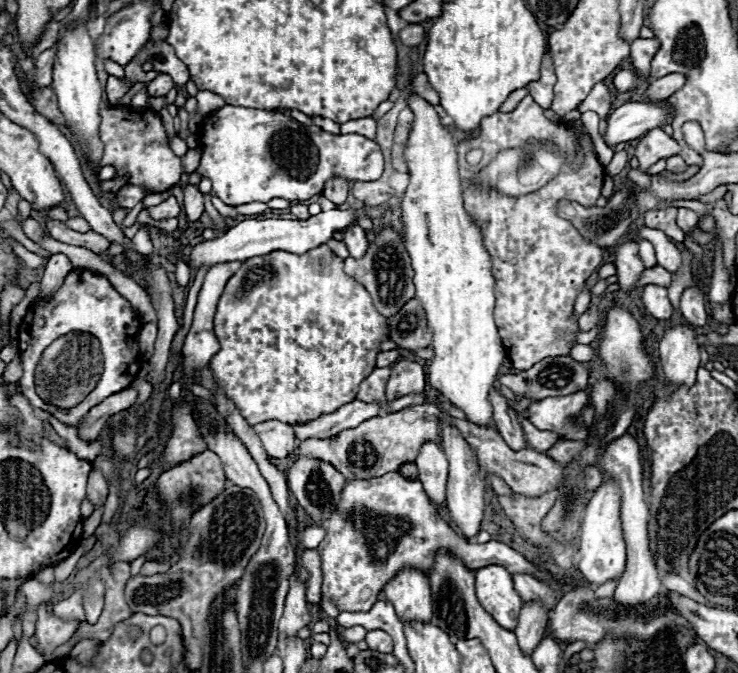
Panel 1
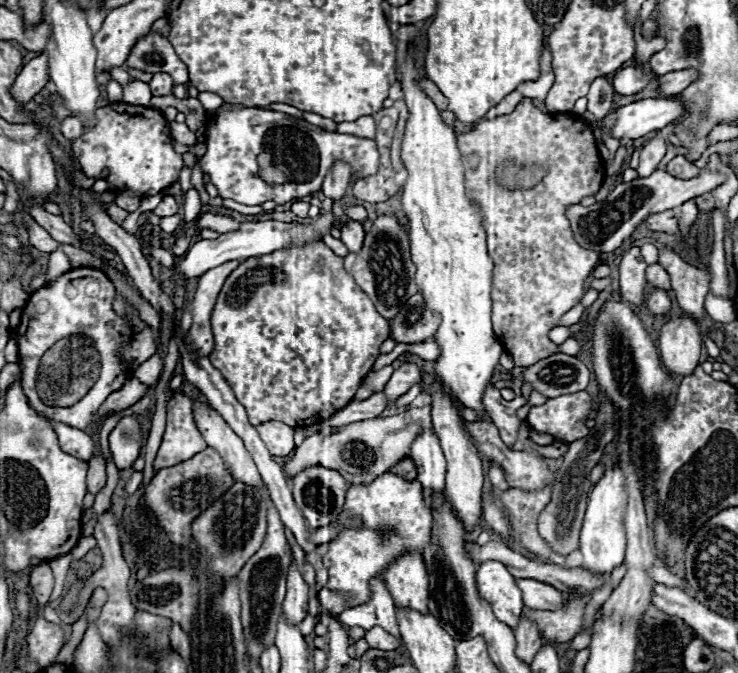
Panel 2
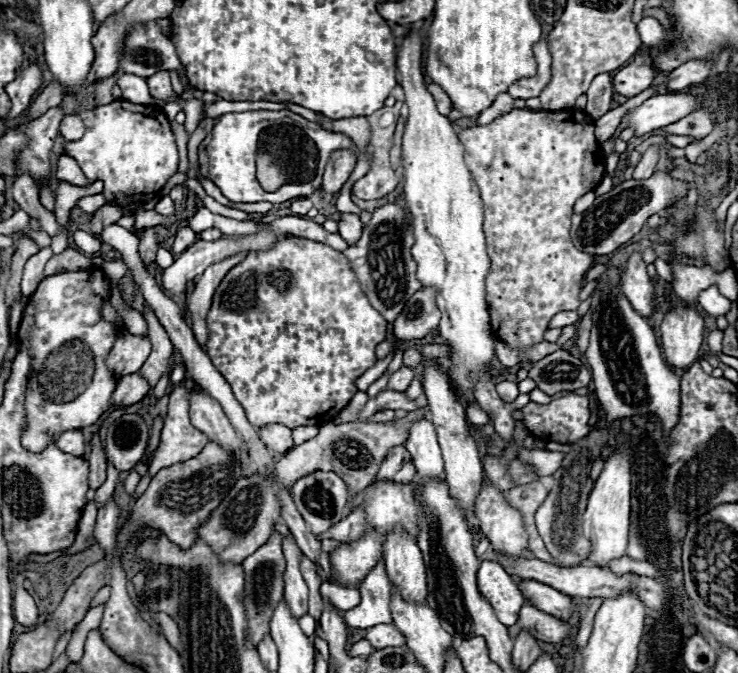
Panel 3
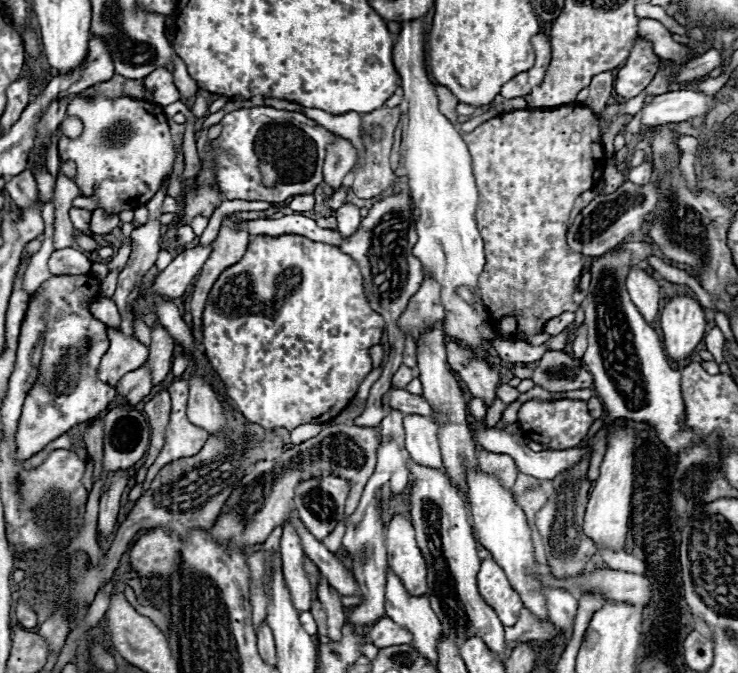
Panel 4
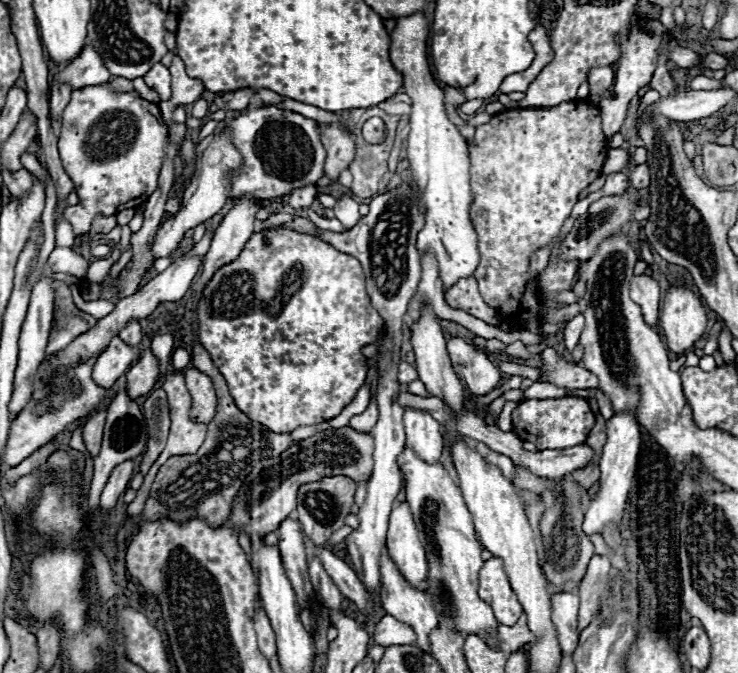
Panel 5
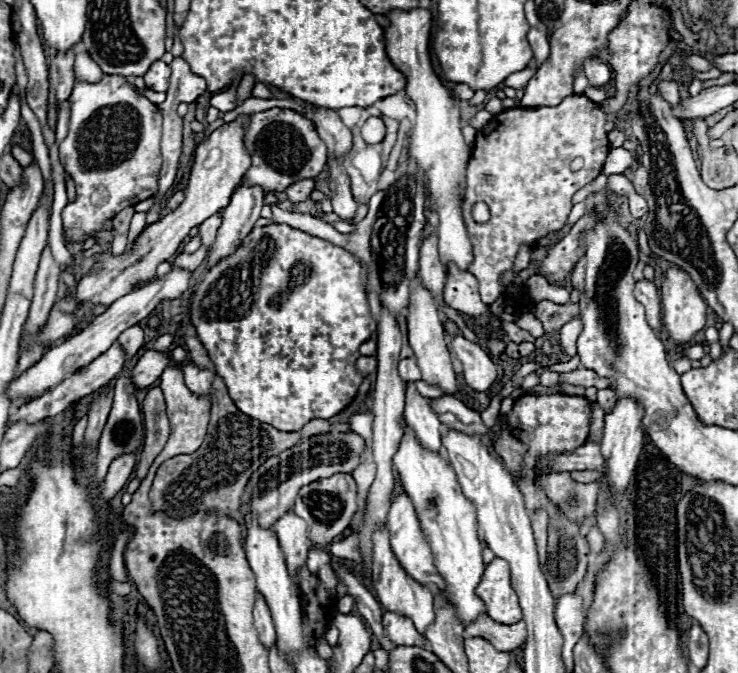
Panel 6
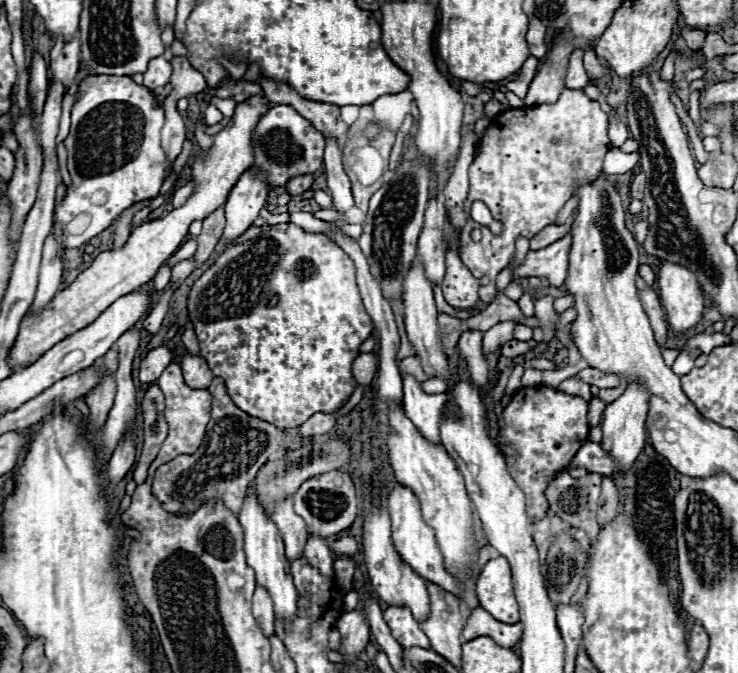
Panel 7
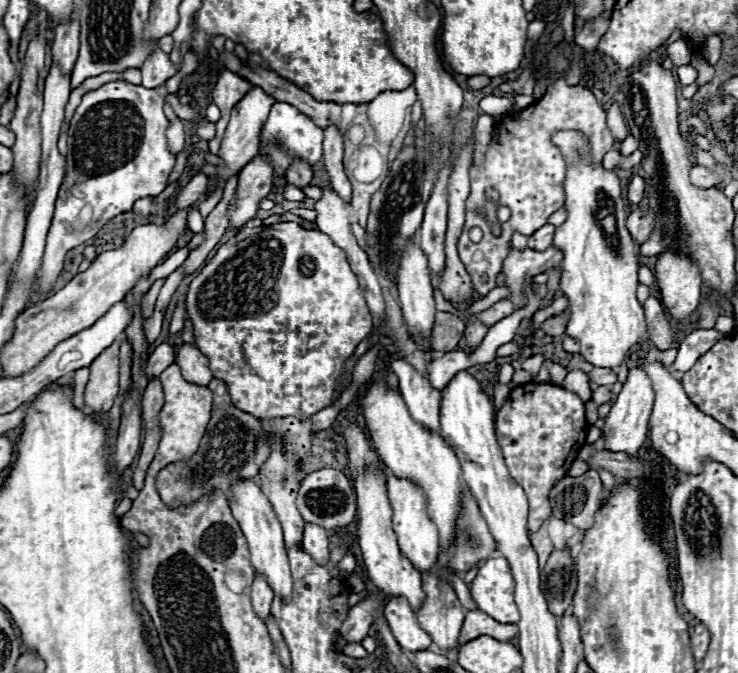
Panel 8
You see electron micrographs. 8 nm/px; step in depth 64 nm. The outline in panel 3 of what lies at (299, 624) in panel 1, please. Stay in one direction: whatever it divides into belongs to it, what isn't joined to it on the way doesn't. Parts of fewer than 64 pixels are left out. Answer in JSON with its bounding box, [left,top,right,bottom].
[282,536,308,618]

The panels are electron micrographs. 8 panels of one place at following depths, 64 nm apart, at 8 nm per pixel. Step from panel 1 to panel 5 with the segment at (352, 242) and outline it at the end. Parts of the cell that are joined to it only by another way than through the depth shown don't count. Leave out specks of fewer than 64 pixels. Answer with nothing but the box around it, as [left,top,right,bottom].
[334,194,360,230]

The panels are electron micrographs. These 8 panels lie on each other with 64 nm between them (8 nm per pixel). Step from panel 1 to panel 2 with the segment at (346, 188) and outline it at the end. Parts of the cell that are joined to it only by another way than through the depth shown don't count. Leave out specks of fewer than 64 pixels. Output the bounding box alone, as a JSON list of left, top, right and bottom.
[322,160,352,200]

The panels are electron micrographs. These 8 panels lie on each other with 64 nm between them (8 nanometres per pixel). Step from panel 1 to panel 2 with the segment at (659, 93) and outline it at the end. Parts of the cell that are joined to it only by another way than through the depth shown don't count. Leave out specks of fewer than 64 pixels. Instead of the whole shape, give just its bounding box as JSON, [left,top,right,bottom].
[660,68,698,96]

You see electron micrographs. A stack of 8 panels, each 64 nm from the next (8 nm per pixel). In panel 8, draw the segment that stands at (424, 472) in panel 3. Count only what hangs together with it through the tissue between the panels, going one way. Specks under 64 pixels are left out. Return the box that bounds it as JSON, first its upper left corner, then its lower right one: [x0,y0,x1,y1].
[390,358,440,430]

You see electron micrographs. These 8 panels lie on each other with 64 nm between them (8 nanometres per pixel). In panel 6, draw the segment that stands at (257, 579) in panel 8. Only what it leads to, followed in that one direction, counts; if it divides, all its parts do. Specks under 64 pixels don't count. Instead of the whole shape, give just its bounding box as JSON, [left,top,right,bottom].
[254,594,276,648]

